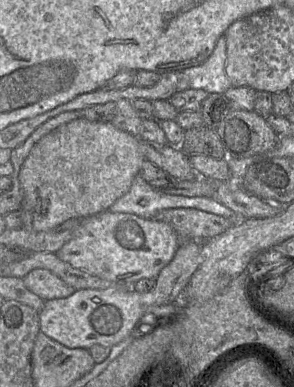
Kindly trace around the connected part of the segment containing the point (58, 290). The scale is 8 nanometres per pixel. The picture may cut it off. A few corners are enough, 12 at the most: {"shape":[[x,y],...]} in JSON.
{"shape":[[44,268],[32,270],[25,286],[43,300],[76,291]]}

